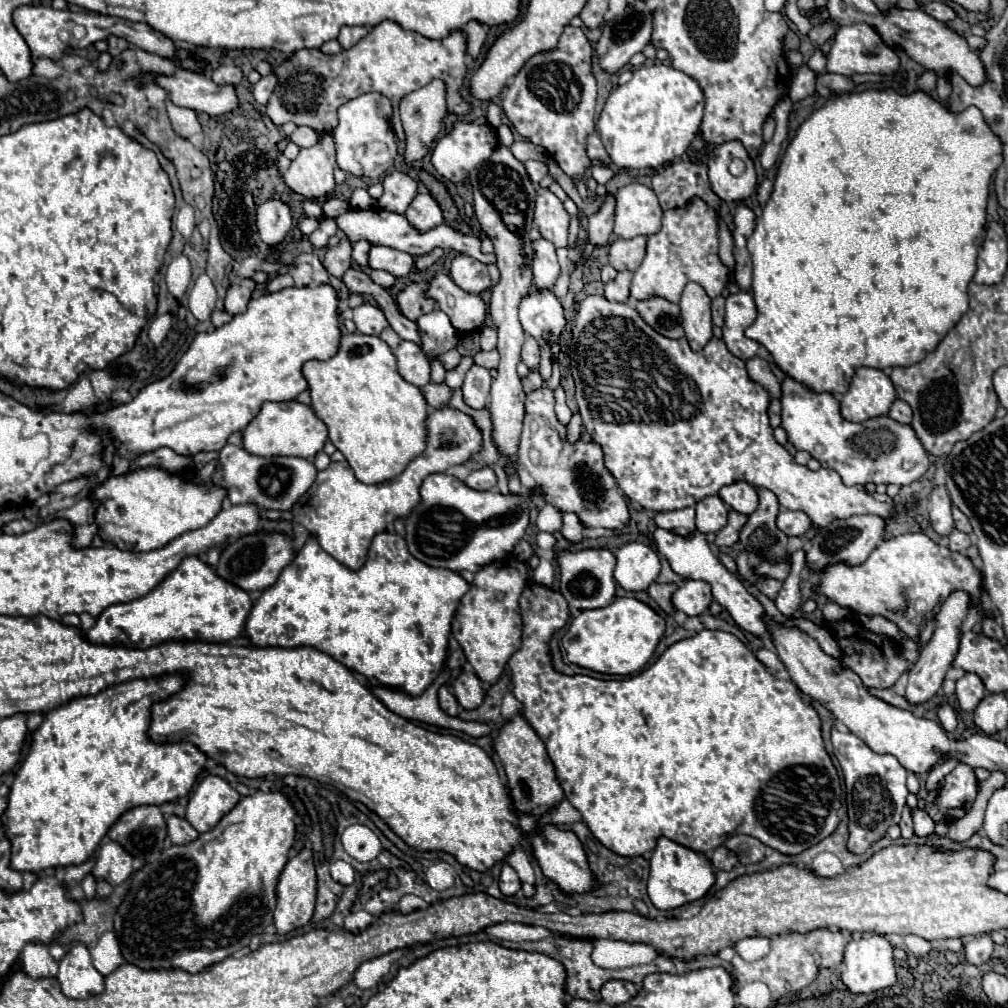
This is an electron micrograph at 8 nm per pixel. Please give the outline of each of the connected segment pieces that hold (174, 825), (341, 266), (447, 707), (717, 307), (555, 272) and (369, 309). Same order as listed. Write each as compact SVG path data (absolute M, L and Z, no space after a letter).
M170 816L168 818L168 836L172 840L172 844L190 844L198 838L198 832L184 820L184 818L178 818L178 816Z
M342 236L342 240L340 240L334 248L328 248L326 258L324 258L324 268L326 268L332 276L342 278L344 272L352 266L350 250L352 250L350 240L348 240L346 236Z
M442 686L442 688L438 690L438 700L440 700L440 708L442 708L448 716L458 716L460 706L458 706L454 694L448 690L448 686Z
M722 296L712 300L712 322L714 322L714 326L724 324L724 298Z
M546 238L534 240L532 248L534 248L534 284L538 288L552 290L556 278L560 276L556 248Z
M362 304L362 306L354 308L352 320L354 320L358 332L368 334L368 336L380 336L380 332L390 326L386 316L382 314L382 310L372 304Z

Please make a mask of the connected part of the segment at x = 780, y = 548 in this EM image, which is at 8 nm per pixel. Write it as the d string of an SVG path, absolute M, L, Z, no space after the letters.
M758 488L758 498L760 506L748 516L748 522L740 532L740 544L742 548L760 552L766 560L784 560L788 558L786 534L782 534L774 522L780 504L774 498L774 492L766 488Z

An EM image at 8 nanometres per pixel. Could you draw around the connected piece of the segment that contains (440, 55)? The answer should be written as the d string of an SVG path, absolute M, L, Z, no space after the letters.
M384 20L350 50L342 50L338 54L324 54L322 50L298 50L282 64L274 66L272 74L278 78L278 86L266 104L266 116L276 126L294 122L296 126L318 130L318 138L336 128L336 110L342 104L366 92L380 92L392 102L392 128L394 134L404 140L402 124L398 120L398 102L402 96L422 88L434 78L446 82L450 114L462 118L474 110L474 106L460 94L466 74L466 42L462 32L454 32L444 40L430 40L418 32L404 30L392 20Z

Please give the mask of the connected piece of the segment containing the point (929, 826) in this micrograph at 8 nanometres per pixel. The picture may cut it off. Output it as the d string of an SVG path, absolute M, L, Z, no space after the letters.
M916 808L914 814L912 814L912 818L914 818L914 834L916 836L926 838L926 836L934 834L934 820L924 810Z

